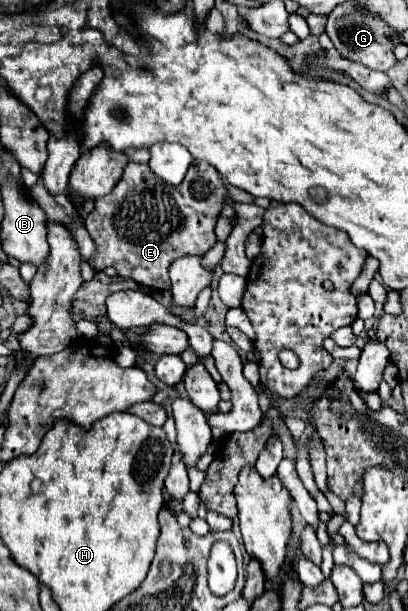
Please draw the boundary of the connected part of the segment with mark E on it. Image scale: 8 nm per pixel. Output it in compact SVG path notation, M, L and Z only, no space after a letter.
M192 161L178 187L154 177L144 163L128 163L122 179L108 195L96 199L96 207L86 219L86 229L96 245L90 267L94 271L114 267L120 277L132 279L142 287L168 291L168 267L172 261L186 255L202 255L216 243L214 225L226 197L228 191L220 173L206 161Z

